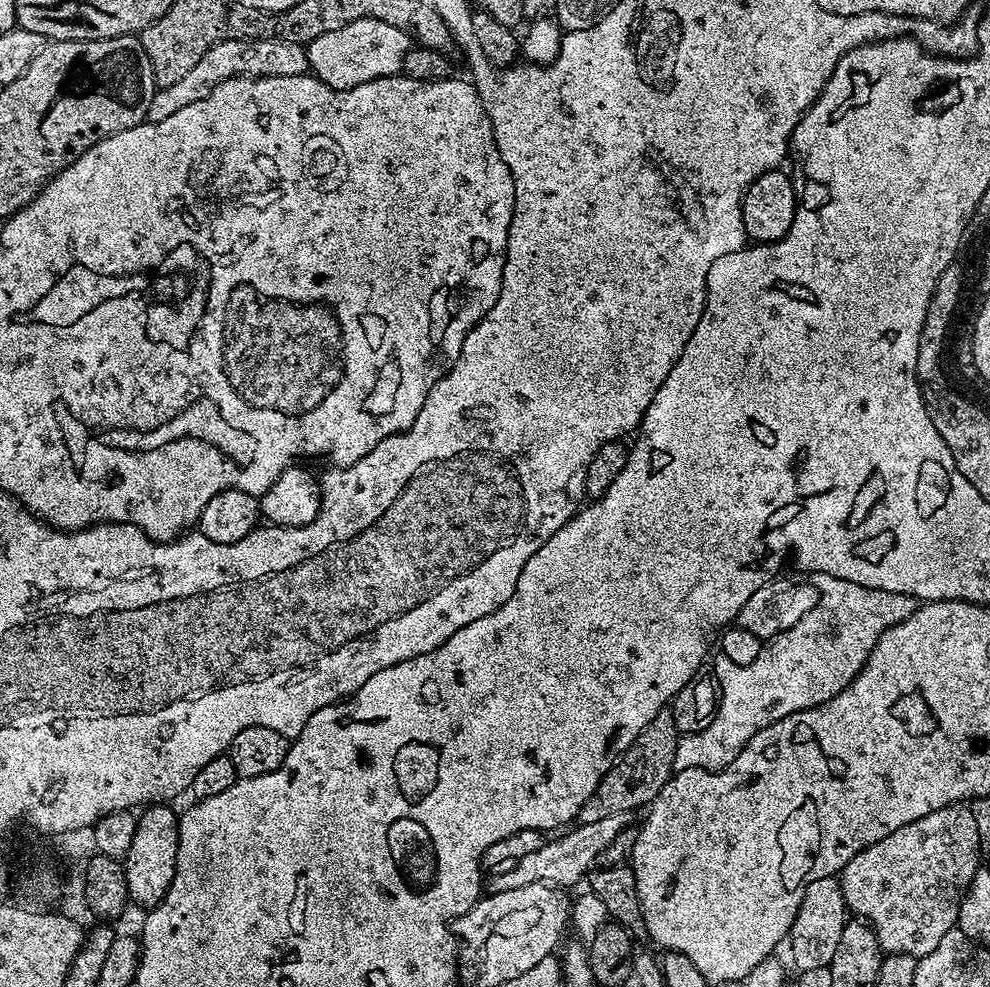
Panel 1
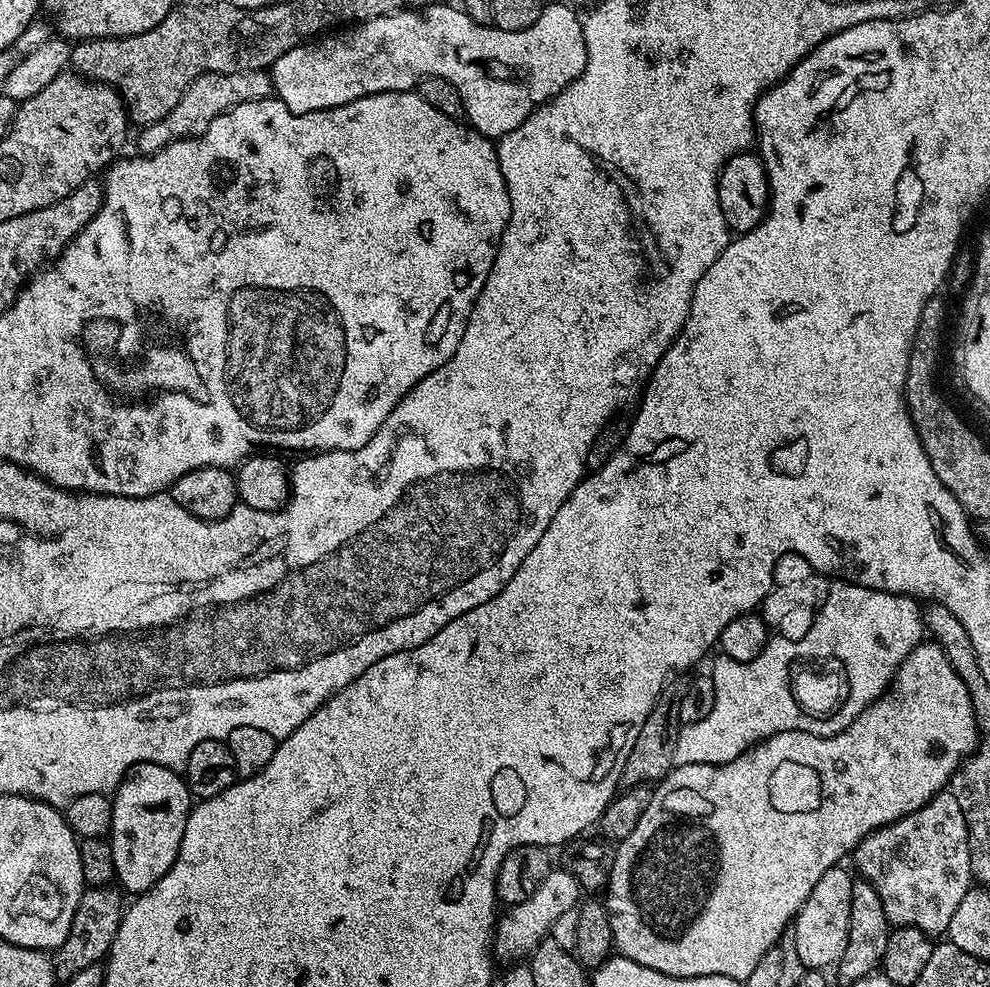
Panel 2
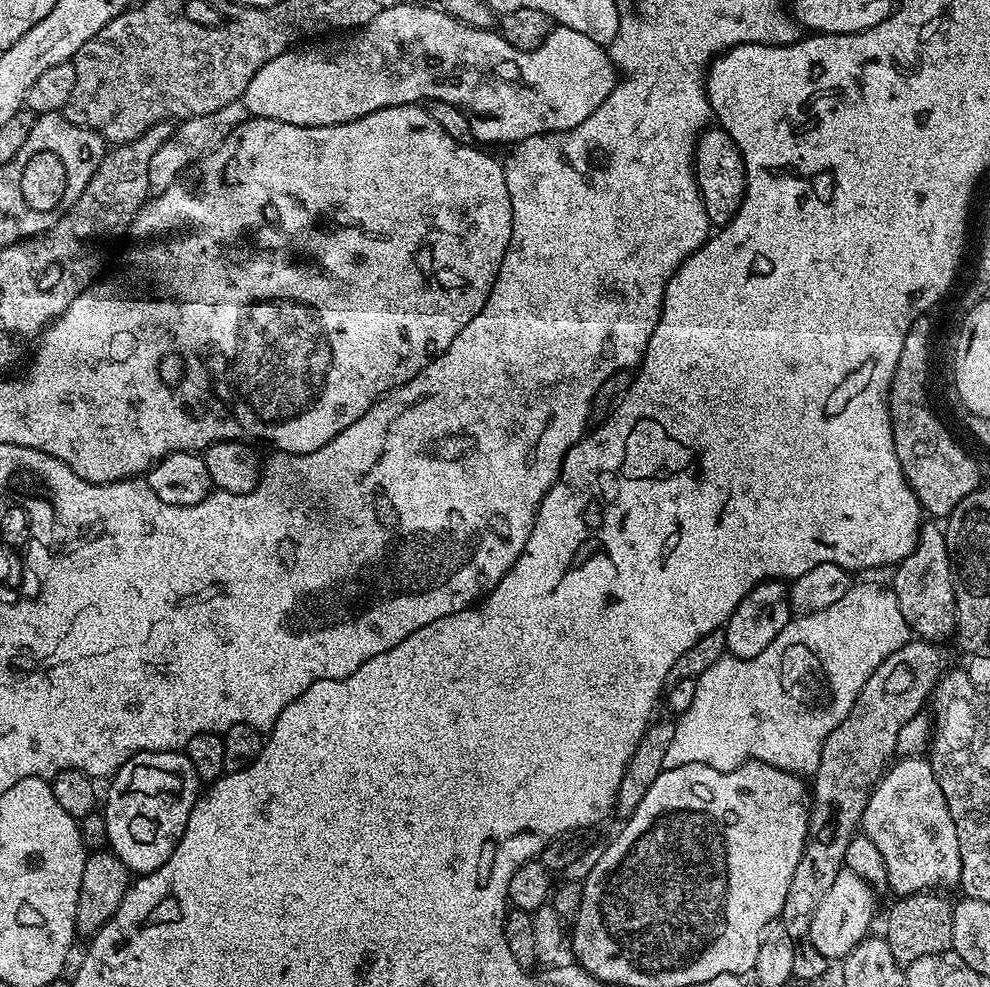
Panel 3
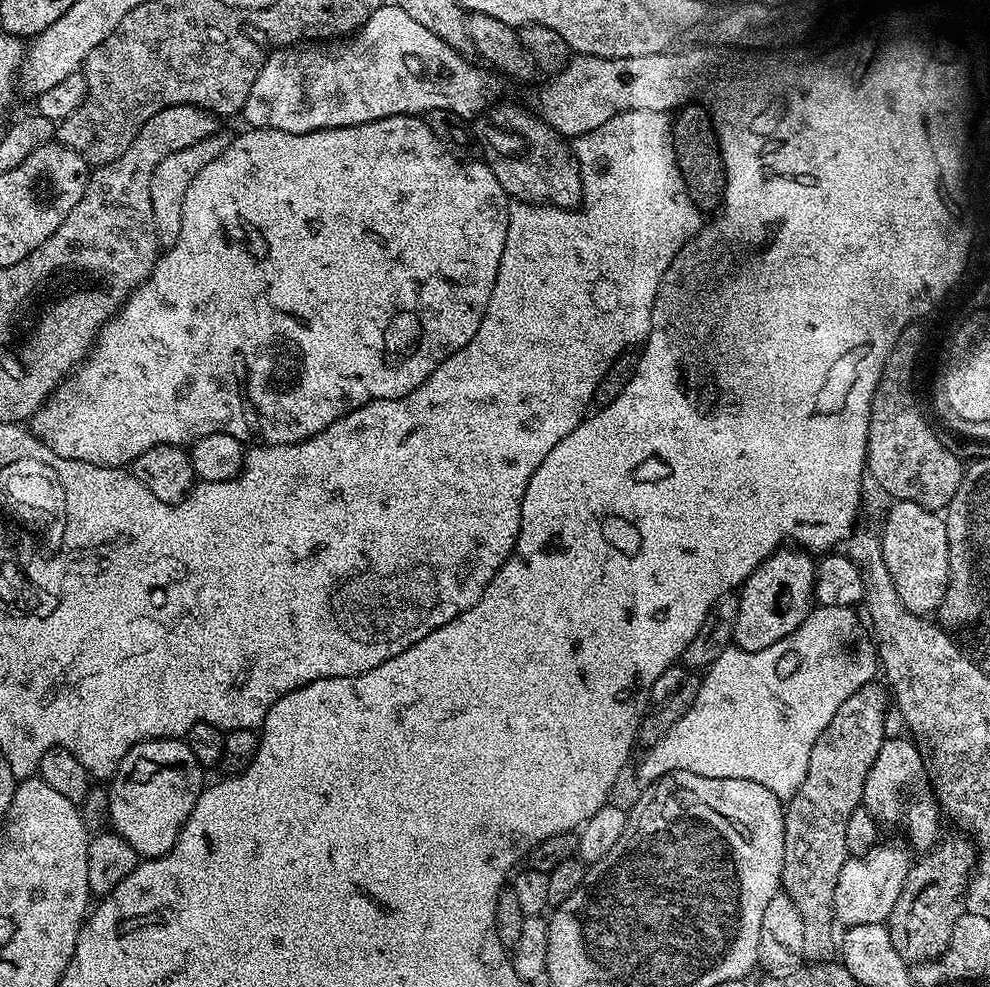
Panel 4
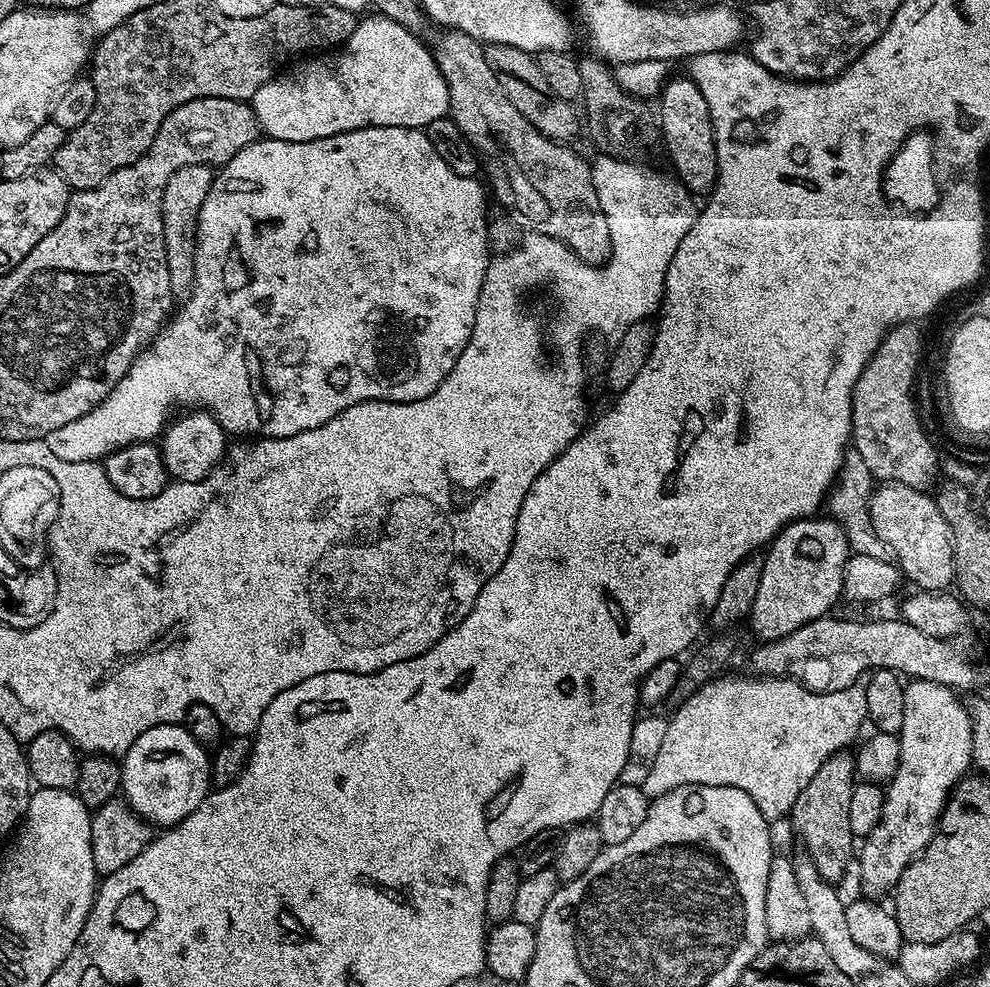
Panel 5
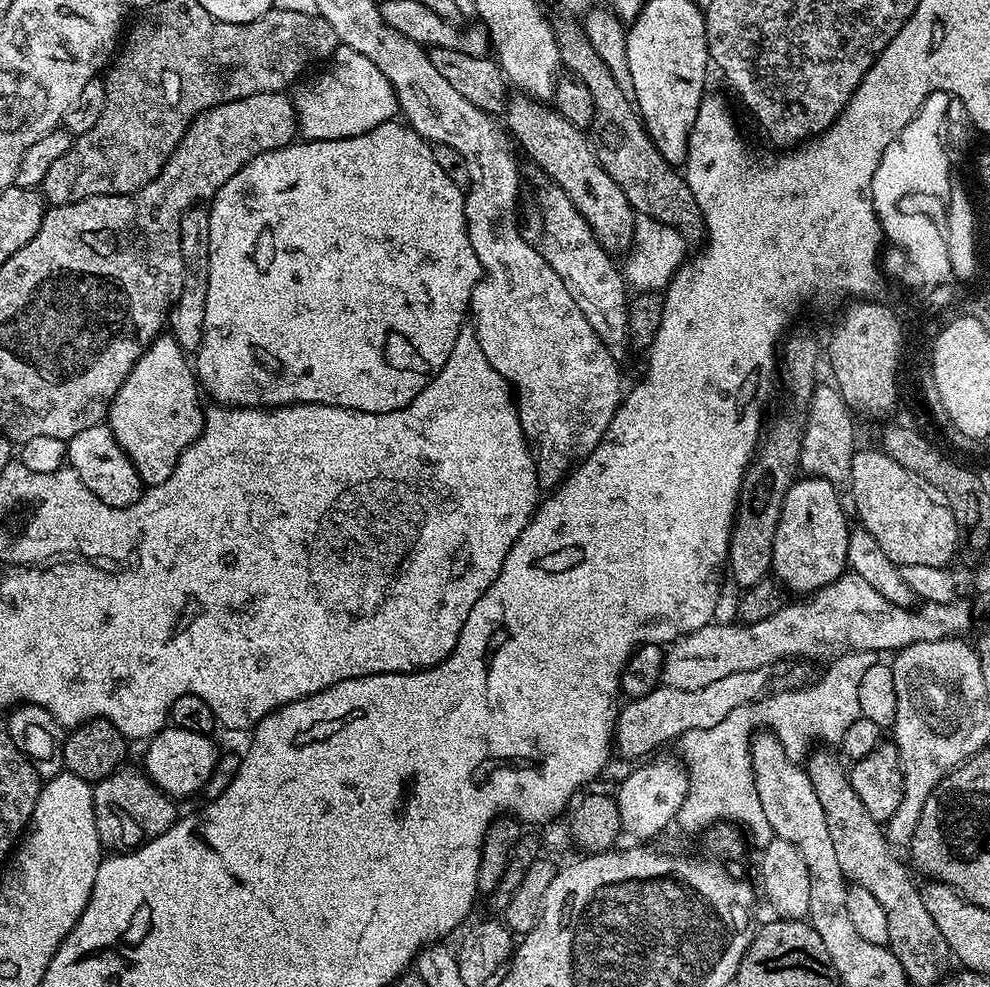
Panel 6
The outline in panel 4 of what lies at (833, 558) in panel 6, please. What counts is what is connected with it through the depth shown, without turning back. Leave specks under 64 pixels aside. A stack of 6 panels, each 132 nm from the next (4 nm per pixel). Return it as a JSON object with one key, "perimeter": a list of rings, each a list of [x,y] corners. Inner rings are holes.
{"perimeter":[[[788,546],[781,547],[763,560],[738,589],[738,610],[732,627],[735,647],[741,648],[743,652],[761,652],[777,644],[779,640],[785,640],[792,632],[796,632],[814,607],[817,565],[817,561],[807,551],[793,550]]]}

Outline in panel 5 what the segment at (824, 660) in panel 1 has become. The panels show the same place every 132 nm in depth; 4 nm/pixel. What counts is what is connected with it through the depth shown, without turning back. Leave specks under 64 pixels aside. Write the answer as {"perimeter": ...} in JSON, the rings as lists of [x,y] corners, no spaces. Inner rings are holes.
{"perimeter":[[[726,675],[701,685],[692,697],[671,713],[658,758],[642,785],[644,794],[655,798],[684,784],[734,786],[746,790],[770,822],[783,816],[785,819],[791,813],[799,792],[817,774],[820,764],[826,762],[828,756],[847,749],[856,731],[866,724],[866,690],[852,684],[849,692],[844,688],[837,692],[811,692],[789,678]]]}

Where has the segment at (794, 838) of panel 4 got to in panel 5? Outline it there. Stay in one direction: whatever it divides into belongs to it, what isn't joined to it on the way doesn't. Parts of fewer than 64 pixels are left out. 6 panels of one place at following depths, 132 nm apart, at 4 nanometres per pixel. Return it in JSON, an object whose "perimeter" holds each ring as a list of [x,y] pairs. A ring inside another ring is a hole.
{"perimeter":[[[841,750],[820,764],[817,774],[792,804],[790,821],[806,848],[805,855],[819,876],[831,884],[838,883],[845,874],[856,850],[856,837],[850,830],[850,803],[855,785],[855,757],[849,751]]]}

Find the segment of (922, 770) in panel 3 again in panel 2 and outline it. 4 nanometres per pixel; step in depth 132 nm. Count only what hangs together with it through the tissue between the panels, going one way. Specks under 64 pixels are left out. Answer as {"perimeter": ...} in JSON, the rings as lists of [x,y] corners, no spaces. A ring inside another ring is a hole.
{"perimeter":[[[951,790],[939,792],[914,814],[871,832],[850,860],[856,863],[855,871],[878,890],[889,925],[917,928],[933,938],[939,937],[939,932],[947,933],[958,902],[974,884],[966,818],[962,818],[962,806]]]}

